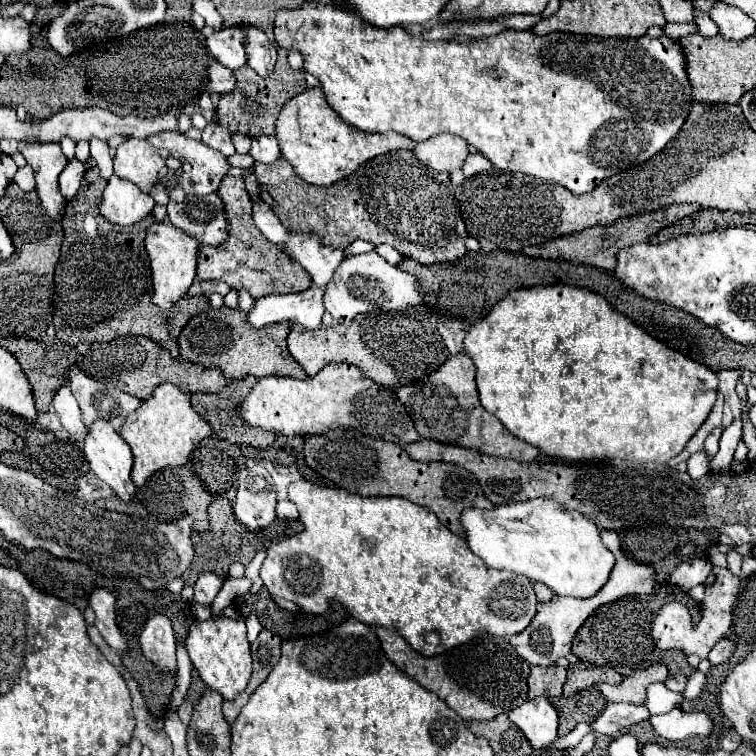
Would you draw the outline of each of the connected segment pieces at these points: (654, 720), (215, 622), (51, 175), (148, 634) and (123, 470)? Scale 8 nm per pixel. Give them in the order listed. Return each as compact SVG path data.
M679 707L671 709L665 715L653 715L649 719L649 723L657 731L657 735L661 735L669 741L681 741L681 739L691 737L691 735L707 737L715 729L709 713L705 713L705 711L689 711L687 713Z
M207 619L191 625L189 637L185 641L185 649L199 671L201 679L207 687L219 691L223 699L235 699L249 683L253 665L251 665L251 647L245 635L245 621L243 619Z
M19 141L19 153L27 159L27 163L35 171L37 179L37 193L39 199L53 219L63 217L65 199L59 195L57 177L67 165L67 157L61 151L57 141L41 143L41 141Z
M155 615L153 619L149 619L139 641L143 647L143 655L157 667L167 671L177 669L175 635L171 629L171 621L165 615Z
M97 419L93 421L93 425L87 429L87 435L83 439L83 453L85 453L85 459L89 461L89 467L91 471L103 481L107 483L115 495L129 503L135 495L135 485L131 481L131 467L133 467L133 455L131 455L131 447L123 441L123 437L103 419Z

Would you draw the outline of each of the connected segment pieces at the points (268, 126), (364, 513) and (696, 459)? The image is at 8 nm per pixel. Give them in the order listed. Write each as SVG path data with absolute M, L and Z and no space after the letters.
M277 47L277 53L279 53L279 59L277 59L275 71L267 79L255 75L255 71L251 71L249 65L243 65L241 69L235 71L235 77L237 77L235 89L221 95L221 101L217 105L219 123L225 123L231 129L231 133L241 131L249 137L255 137L261 133L275 133L275 119L283 109L283 105L307 89L303 71L295 71L289 67L287 51Z
M305 479L291 483L287 493L297 505L305 529L267 549L259 577L273 595L297 603L303 613L321 615L329 609L329 599L337 599L361 623L399 631L423 655L441 655L479 633L517 635L535 617L533 583L513 571L487 567L483 559L471 553L467 541L451 533L433 511L401 497L361 497Z
M705 449L703 451L697 451L697 453L693 453L691 457L689 457L689 461L687 461L687 465L689 465L689 469L687 469L687 473L691 475L691 477L695 477L695 479L699 479L699 477L703 477L703 475L707 475L709 471L711 471L711 457L705 453Z

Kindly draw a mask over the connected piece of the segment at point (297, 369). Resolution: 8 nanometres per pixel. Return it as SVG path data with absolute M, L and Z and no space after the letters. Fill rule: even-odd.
M209 307L203 309L203 315L195 315L189 319L187 327L179 337L179 349L187 359L195 359L195 363L203 363L203 367L219 367L223 375L229 379L243 379L247 375L253 377L269 377L269 375L285 375L307 379L303 367L289 355L287 335L291 331L291 323L273 323L263 329L257 329L247 323L247 313L241 309L227 307Z

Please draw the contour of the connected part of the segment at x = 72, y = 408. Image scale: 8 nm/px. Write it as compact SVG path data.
M65 381L65 385L59 389L59 393L53 397L53 405L55 405L55 411L59 413L59 419L63 423L65 429L69 431L79 431L81 437L83 437L83 421L81 421L81 411L79 411L79 405L75 403L75 397L71 395L71 389L69 389L69 381Z

